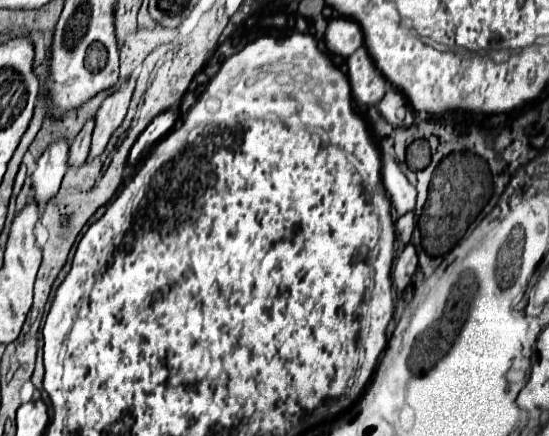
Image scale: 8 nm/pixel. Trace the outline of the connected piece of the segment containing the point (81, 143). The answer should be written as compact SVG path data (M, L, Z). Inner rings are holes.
M90 117L90 119L84 123L82 131L80 131L80 133L76 135L76 139L72 141L72 147L70 147L70 159L68 159L70 165L82 165L82 163L88 159L92 131L94 131L94 117Z

